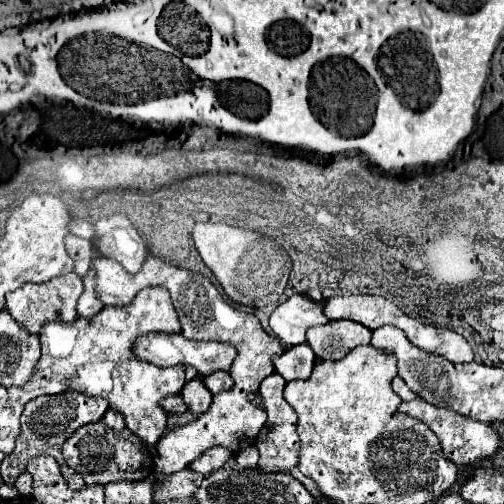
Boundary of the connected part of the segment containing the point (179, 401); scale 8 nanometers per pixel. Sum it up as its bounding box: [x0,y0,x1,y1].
[161,394,185,414]

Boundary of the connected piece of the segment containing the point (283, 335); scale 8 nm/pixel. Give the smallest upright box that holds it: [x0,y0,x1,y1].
[269,294,327,346]

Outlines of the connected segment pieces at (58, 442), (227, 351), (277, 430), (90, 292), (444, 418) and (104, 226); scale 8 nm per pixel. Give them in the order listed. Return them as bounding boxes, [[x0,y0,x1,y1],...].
[[1,392,109,486],[133,332,235,376],[255,374,300,472],[77,266,103,318],[399,398,501,470],[93,214,147,274]]

